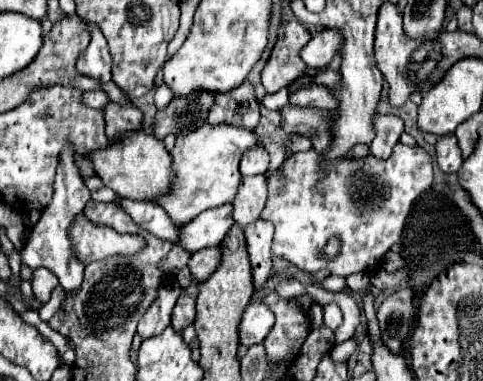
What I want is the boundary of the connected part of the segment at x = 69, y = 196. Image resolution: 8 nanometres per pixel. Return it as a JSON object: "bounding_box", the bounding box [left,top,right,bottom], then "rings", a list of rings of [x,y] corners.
{"bounding_box":[21,147,91,291],"rings":[[[63,147],[61,149],[61,159],[57,165],[57,175],[55,175],[55,193],[49,205],[43,209],[41,219],[37,225],[33,225],[33,231],[29,233],[29,239],[23,247],[21,259],[29,269],[49,269],[51,273],[57,275],[61,287],[65,291],[77,291],[83,281],[83,263],[77,263],[73,259],[73,249],[69,243],[69,227],[73,225],[73,219],[83,213],[85,203],[91,199],[91,191],[85,187],[81,173],[77,173],[77,167],[73,163],[73,147]]]}

